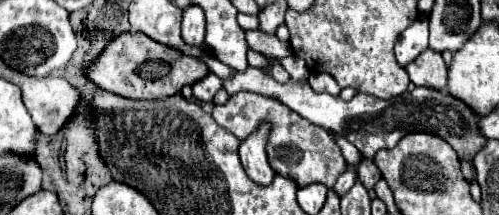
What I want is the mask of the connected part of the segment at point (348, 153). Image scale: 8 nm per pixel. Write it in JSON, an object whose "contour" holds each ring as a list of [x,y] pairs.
{"contour":[[[332,133],[332,135],[334,135],[334,139],[336,139],[336,143],[338,143],[338,147],[342,149],[344,159],[346,159],[348,163],[354,165],[354,163],[358,161],[358,157],[360,157],[360,155],[358,155],[360,151],[358,151],[358,149],[356,149],[356,147],[346,139],[346,137],[342,137],[342,135],[338,135],[338,133]]]}

